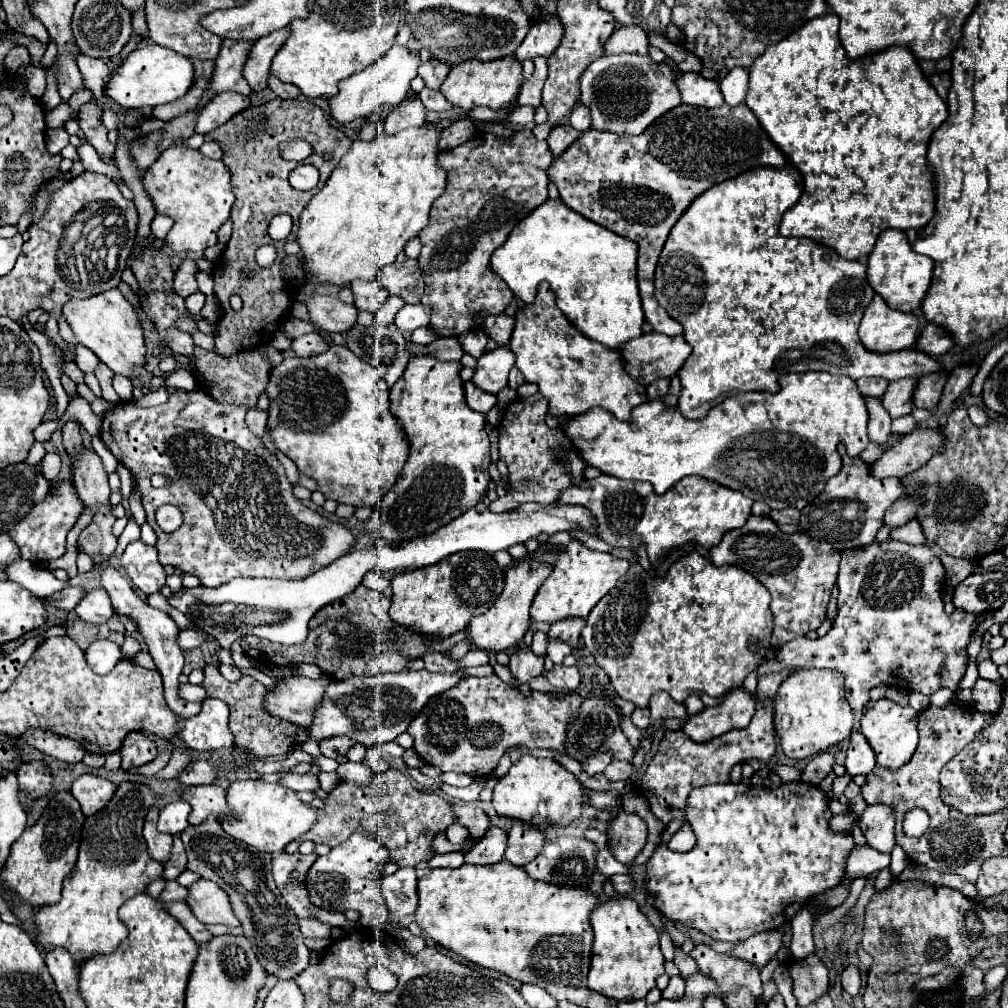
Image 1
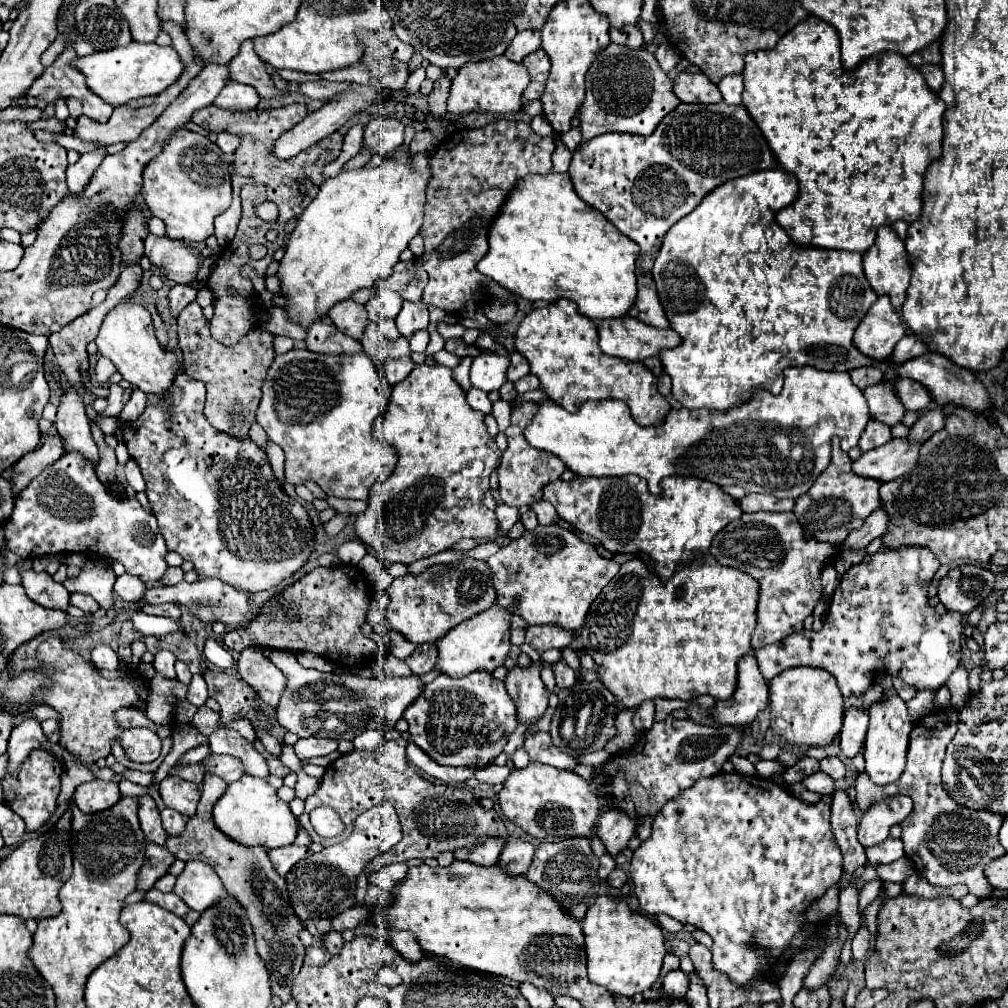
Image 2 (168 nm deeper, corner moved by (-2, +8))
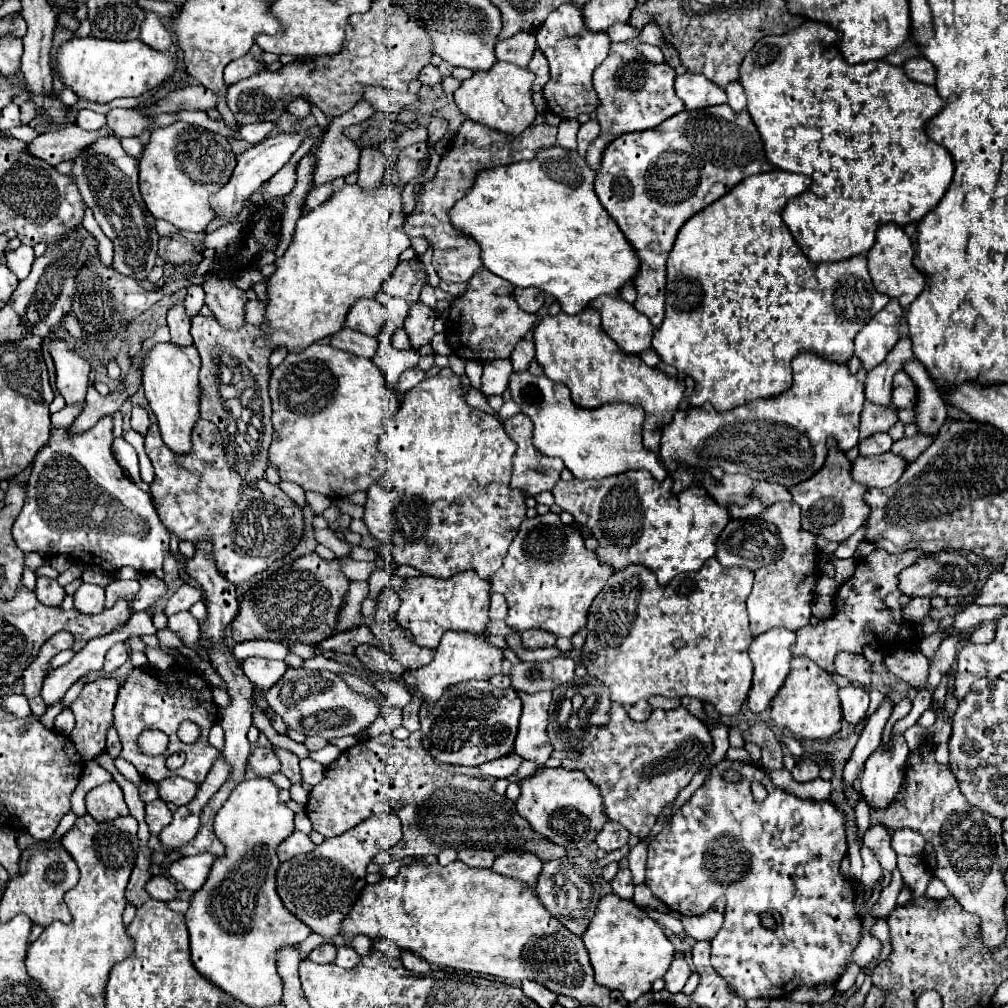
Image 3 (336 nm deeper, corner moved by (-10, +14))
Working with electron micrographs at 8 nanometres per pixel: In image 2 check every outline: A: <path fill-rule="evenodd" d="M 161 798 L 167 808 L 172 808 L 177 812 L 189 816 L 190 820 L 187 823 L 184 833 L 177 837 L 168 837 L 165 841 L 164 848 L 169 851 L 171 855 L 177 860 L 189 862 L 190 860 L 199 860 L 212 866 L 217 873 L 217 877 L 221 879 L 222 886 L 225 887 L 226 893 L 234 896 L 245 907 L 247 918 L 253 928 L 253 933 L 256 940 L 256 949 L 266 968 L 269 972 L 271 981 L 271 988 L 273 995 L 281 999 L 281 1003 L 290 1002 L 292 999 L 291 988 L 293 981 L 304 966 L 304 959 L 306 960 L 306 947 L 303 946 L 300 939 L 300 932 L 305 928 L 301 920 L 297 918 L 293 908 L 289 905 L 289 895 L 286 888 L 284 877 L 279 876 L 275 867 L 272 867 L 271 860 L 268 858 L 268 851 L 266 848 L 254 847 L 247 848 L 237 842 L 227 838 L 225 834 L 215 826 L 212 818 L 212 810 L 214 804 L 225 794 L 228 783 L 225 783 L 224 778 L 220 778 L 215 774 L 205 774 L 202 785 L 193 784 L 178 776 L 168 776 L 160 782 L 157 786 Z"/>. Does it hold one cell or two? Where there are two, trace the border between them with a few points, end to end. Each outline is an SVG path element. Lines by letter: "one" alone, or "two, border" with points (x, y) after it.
A: two, border (201, 786), (195, 811), (189, 816)

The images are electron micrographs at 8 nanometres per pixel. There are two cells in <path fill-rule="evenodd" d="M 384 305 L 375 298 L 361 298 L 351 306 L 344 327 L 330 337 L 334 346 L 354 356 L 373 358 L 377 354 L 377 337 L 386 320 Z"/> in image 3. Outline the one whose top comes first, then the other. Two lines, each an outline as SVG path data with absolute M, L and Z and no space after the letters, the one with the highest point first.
M361 298L351 306L345 317L344 327L376 337L386 320L384 305L375 298Z
M343 327L330 338L330 346L351 352L354 356L373 358L377 354L377 337L367 336L358 330Z

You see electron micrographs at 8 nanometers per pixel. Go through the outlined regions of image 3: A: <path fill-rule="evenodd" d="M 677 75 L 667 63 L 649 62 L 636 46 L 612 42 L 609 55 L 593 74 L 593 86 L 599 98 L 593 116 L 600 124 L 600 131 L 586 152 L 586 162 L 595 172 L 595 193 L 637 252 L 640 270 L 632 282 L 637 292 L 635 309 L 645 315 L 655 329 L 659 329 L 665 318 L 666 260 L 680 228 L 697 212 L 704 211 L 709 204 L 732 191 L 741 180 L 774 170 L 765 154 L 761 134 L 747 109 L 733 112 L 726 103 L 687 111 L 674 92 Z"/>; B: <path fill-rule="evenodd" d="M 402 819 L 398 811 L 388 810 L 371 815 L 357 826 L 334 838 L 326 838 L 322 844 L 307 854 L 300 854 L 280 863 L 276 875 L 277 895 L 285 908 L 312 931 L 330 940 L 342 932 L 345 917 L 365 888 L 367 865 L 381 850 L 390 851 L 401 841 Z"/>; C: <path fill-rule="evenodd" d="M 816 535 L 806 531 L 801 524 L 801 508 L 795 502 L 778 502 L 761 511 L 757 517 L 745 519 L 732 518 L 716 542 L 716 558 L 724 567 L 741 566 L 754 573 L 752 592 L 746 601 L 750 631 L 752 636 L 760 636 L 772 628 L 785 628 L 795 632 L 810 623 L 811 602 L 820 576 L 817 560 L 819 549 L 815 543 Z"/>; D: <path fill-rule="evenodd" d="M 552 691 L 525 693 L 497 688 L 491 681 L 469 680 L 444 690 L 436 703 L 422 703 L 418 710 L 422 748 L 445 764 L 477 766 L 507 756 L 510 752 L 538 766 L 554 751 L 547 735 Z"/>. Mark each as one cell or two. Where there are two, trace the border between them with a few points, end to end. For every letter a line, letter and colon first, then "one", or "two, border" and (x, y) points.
A: two, border (685, 110), (671, 115), (655, 127), (618, 136), (604, 149), (598, 167), (593, 170)
B: one
C: one
D: two, border (517, 691), (516, 693), (521, 702), (521, 713), (513, 742), (514, 750)

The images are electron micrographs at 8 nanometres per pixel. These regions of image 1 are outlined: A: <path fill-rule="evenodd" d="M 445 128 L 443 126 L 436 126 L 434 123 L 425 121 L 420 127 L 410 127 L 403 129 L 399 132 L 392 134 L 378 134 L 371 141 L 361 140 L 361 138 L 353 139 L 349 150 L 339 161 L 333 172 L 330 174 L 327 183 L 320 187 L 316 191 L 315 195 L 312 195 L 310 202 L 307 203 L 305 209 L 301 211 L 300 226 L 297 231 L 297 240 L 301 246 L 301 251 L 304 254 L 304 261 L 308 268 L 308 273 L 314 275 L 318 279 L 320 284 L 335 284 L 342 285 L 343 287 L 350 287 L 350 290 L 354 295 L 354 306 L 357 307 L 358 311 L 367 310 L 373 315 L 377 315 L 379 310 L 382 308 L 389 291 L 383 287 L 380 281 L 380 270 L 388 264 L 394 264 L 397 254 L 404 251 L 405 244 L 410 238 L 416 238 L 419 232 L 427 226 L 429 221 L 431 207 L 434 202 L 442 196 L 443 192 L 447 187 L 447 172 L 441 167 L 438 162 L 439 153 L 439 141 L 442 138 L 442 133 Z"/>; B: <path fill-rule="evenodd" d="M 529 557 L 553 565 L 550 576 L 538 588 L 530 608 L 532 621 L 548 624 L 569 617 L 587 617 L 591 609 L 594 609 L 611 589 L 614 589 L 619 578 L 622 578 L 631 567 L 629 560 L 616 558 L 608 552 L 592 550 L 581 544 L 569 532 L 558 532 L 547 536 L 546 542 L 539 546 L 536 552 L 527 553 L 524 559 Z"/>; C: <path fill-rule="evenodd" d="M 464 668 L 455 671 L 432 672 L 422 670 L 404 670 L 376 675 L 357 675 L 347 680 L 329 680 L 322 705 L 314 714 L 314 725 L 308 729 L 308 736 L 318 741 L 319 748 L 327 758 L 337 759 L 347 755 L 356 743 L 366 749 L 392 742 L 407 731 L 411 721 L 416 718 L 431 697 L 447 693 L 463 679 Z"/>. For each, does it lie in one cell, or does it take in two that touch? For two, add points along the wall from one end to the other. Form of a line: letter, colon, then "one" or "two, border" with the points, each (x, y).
A: two, border (379, 277), (377, 276), (369, 280), (356, 278), (349, 285)
B: one
C: two, border (318, 741), (327, 737), (346, 734), (356, 742)

